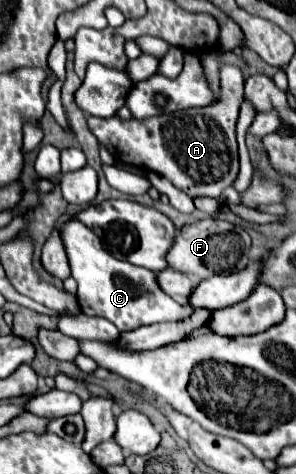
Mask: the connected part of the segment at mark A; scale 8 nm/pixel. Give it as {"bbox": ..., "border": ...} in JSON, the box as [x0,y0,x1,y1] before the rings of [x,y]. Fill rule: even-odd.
{"bbox":[87,64,243,196],"border":[[[221,64],[219,66],[221,76],[221,98],[217,104],[205,106],[205,108],[189,108],[185,112],[173,112],[173,114],[161,114],[147,120],[121,120],[119,116],[113,116],[109,120],[101,118],[87,118],[89,130],[95,134],[95,138],[113,154],[113,158],[121,164],[135,164],[143,170],[153,170],[167,180],[171,180],[173,186],[183,190],[187,196],[215,196],[221,194],[227,186],[231,186],[239,174],[239,156],[237,156],[237,140],[235,140],[235,124],[239,116],[239,106],[243,102],[243,76],[237,66]]]}

